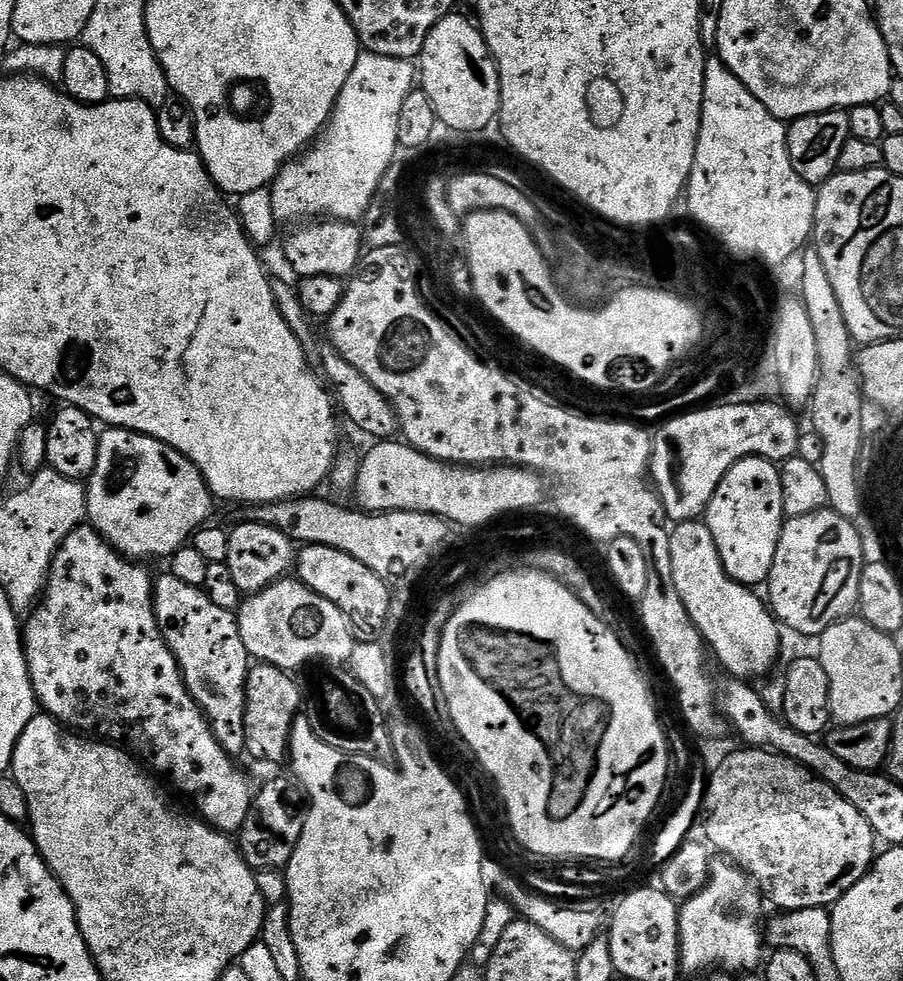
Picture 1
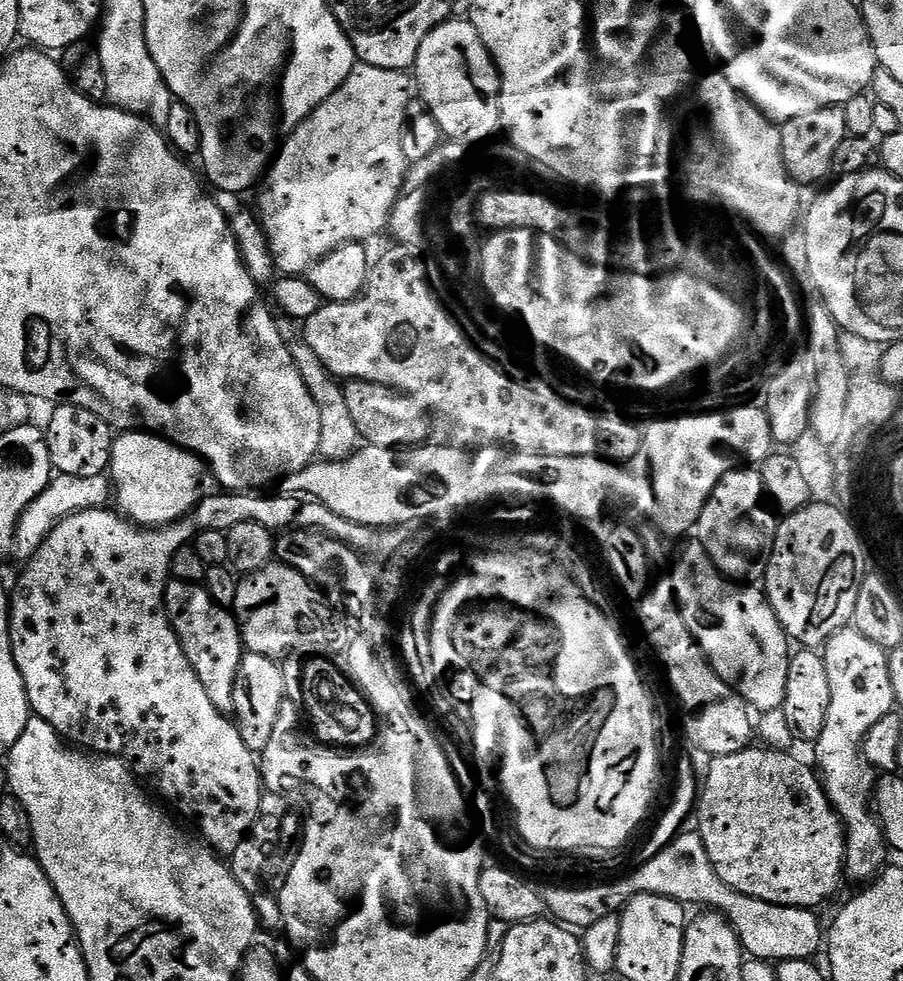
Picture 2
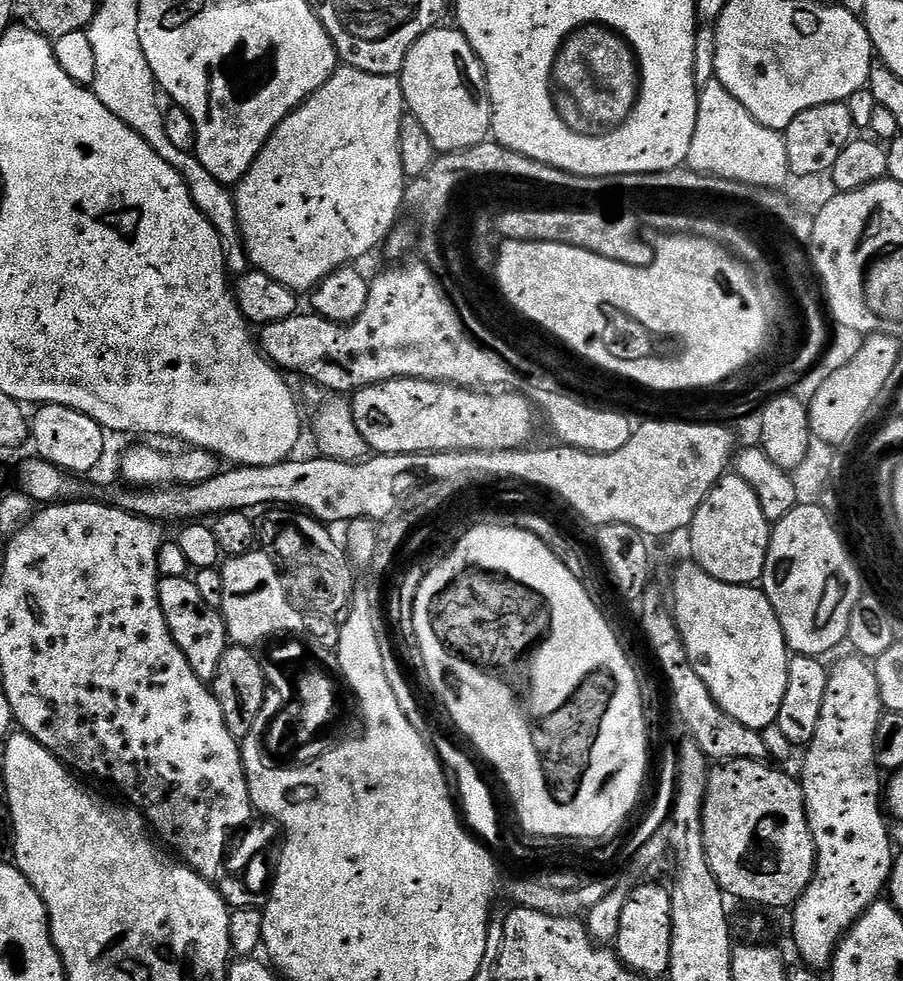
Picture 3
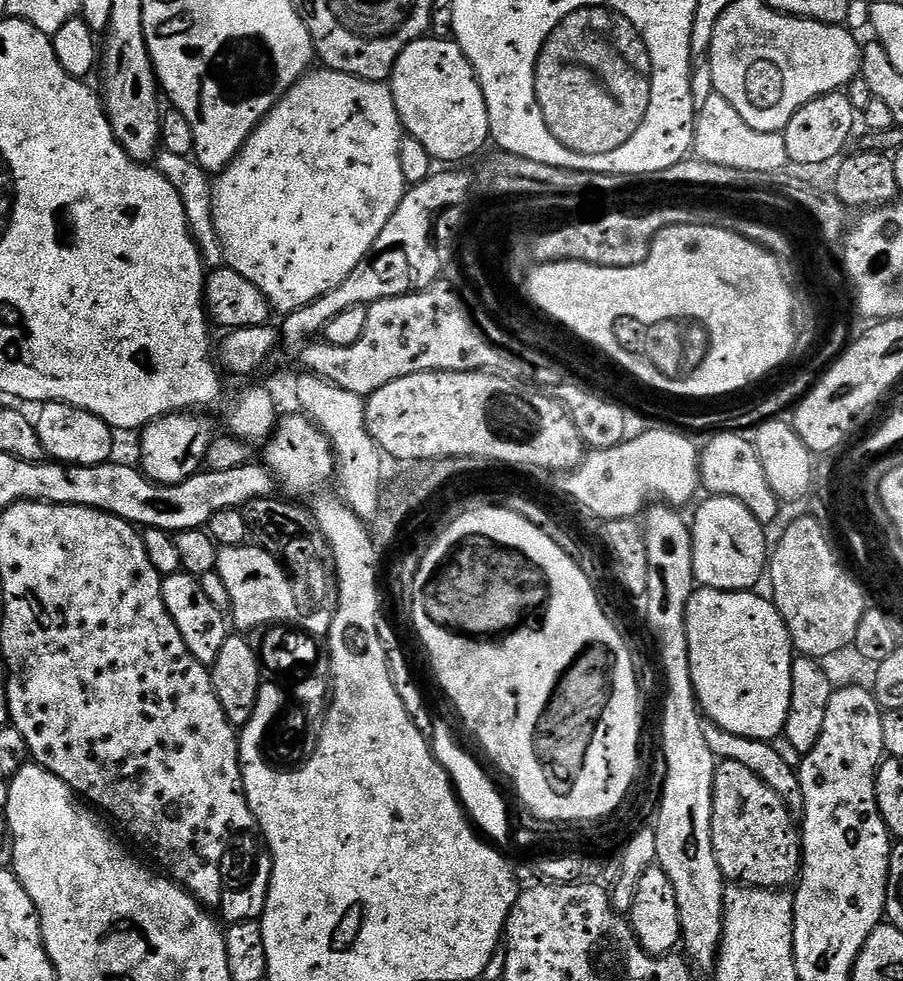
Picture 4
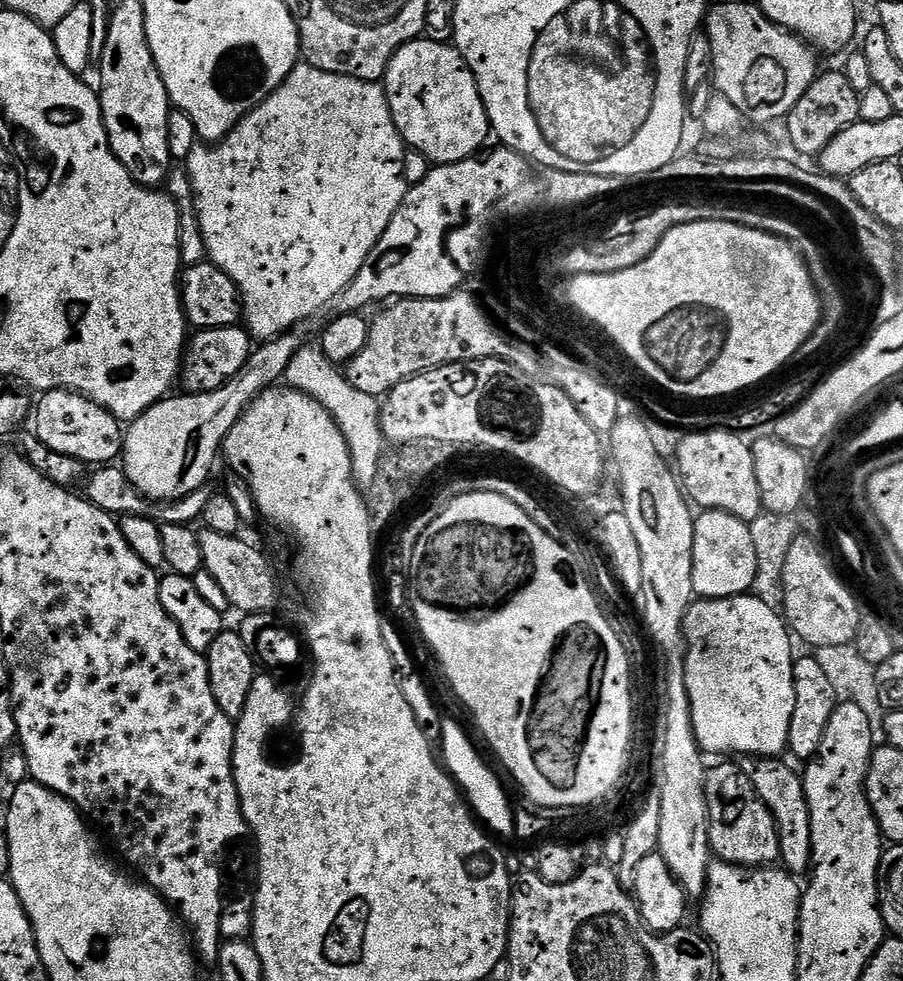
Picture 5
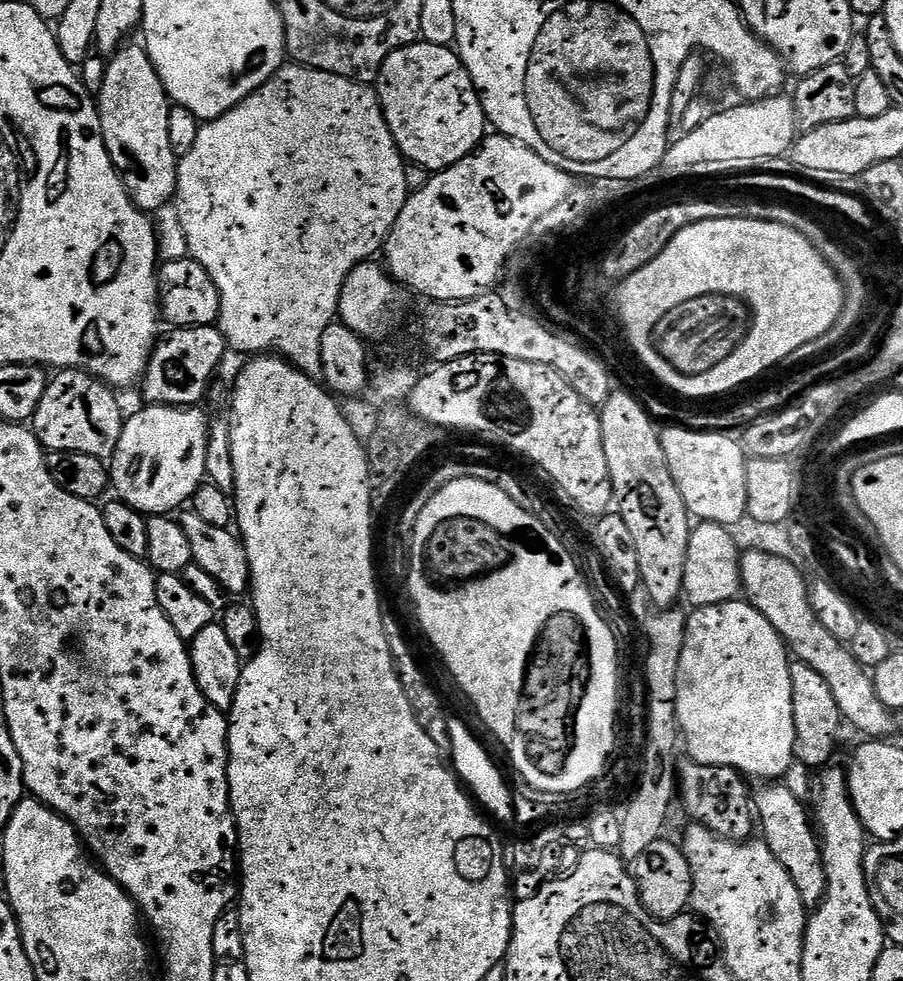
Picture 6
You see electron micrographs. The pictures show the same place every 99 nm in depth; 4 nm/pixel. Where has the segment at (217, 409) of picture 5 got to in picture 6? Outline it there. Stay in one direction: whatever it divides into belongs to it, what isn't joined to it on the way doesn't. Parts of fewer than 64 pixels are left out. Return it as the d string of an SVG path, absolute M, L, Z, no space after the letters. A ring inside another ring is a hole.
M148 404L141 412L133 416L131 413L125 419L122 438L118 438L118 446L110 457L110 484L114 492L116 488L115 495L134 510L144 513L145 517L166 516L175 513L175 508L183 509L208 475L208 428L209 417L200 406L171 408L168 404Z

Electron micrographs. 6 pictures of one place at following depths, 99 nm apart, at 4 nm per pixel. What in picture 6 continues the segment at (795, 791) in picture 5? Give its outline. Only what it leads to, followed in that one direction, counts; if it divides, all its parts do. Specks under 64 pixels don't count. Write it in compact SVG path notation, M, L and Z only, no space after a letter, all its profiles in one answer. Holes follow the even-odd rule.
M764 782L760 789L754 792L754 812L758 817L758 832L761 832L762 842L782 862L786 874L794 881L798 890L798 898L802 898L805 909L815 910L824 901L826 894L826 866L824 865L824 850L813 813L805 801L790 790L787 782Z

